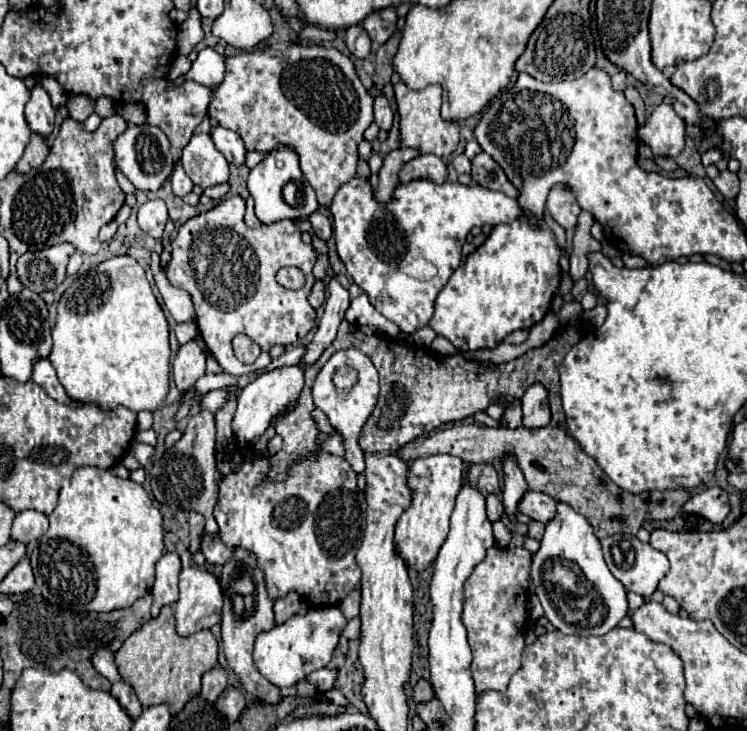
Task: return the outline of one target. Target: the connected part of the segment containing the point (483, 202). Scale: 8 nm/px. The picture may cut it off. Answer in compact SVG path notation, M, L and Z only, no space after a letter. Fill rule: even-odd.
M353 177L337 191L329 209L333 213L337 253L343 259L347 273L369 295L371 305L409 335L429 325L429 319L433 317L433 303L451 273L459 267L461 247L471 227L485 223L511 223L523 217L523 209L517 199L499 191L449 181L435 185L423 179L399 185L393 199L387 205L381 205L373 197L369 181ZM419 257L433 263L437 269L431 279L425 279L425 275L409 275L409 267ZM381 293L389 295L389 303L379 299Z

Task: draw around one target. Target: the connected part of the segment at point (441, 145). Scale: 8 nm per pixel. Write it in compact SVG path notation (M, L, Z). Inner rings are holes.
M397 83L395 85L395 99L397 99L399 133L401 133L399 149L413 147L421 155L435 153L435 155L447 159L459 143L459 125L455 121L443 121L441 119L441 113L439 113L439 109L441 109L441 87L429 85L421 91L411 91L403 83Z

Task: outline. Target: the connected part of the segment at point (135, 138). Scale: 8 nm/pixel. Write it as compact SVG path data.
M129 123L127 129L113 141L113 163L115 167L139 189L139 191L157 191L169 173L173 171L173 155L169 151L169 139L159 127L153 125L133 125Z

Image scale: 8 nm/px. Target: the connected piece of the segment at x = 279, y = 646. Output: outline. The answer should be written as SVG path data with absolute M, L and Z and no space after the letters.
M339 607L313 609L307 615L295 615L283 625L275 625L271 631L265 631L257 637L253 663L257 671L263 677L267 677L273 685L279 687L297 685L309 673L325 667L331 661L333 651L339 643L339 635L345 629L345 623L347 619L339 611Z

